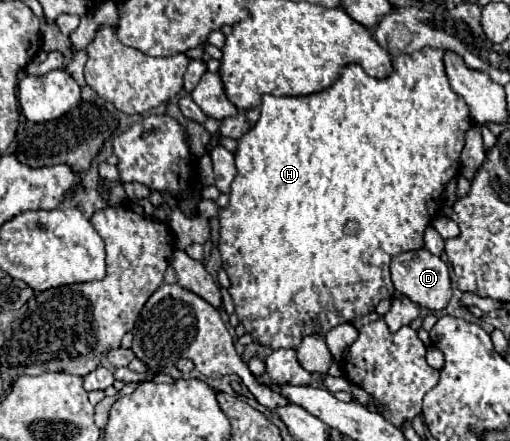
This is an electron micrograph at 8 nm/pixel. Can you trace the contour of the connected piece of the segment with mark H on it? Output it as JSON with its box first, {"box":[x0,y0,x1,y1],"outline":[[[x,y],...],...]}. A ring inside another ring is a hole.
{"box":[219,48,472,350],"outline":[[[423,48],[411,54],[399,54],[393,58],[395,72],[383,80],[371,78],[365,70],[357,64],[351,64],[341,70],[337,82],[323,90],[309,96],[269,96],[265,94],[261,100],[261,116],[257,124],[237,140],[235,162],[237,162],[237,176],[231,184],[229,204],[219,210],[219,254],[223,260],[223,270],[227,272],[231,286],[227,292],[233,298],[235,314],[239,322],[245,326],[245,332],[253,338],[253,342],[267,346],[271,350],[279,348],[293,348],[297,350],[305,336],[321,336],[345,322],[353,322],[375,310],[375,306],[391,298],[395,294],[391,276],[389,276],[389,262],[395,254],[407,250],[423,248],[423,232],[431,224],[433,216],[439,212],[441,194],[445,184],[459,174],[461,167],[461,150],[465,146],[465,132],[472,125],[472,119],[467,112],[465,100],[455,94],[449,86],[445,66],[443,66],[443,50],[439,48]]]}

